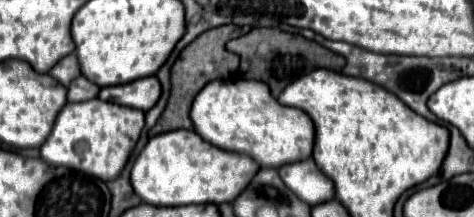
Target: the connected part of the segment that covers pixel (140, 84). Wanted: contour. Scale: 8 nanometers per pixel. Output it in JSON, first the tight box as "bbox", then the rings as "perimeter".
{"bbox":[98,76,160,112],"perimeter":[[[156,76],[138,78],[138,80],[128,82],[128,84],[102,88],[98,98],[106,100],[106,102],[114,102],[114,104],[120,104],[120,106],[138,108],[138,110],[146,112],[160,98],[160,82],[158,82]]]}

